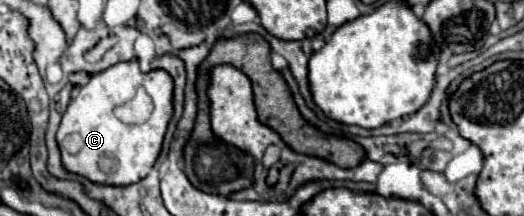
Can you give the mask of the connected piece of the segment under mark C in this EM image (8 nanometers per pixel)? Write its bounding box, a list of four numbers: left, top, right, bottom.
[57,60,173,186]

